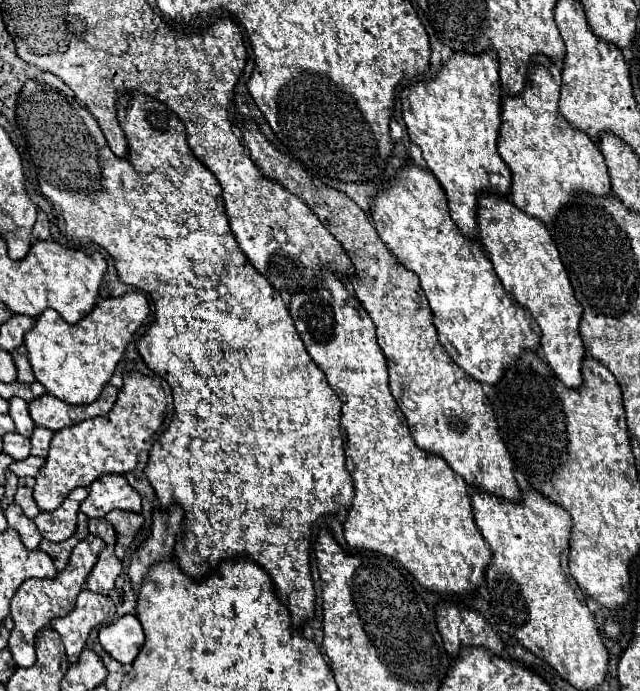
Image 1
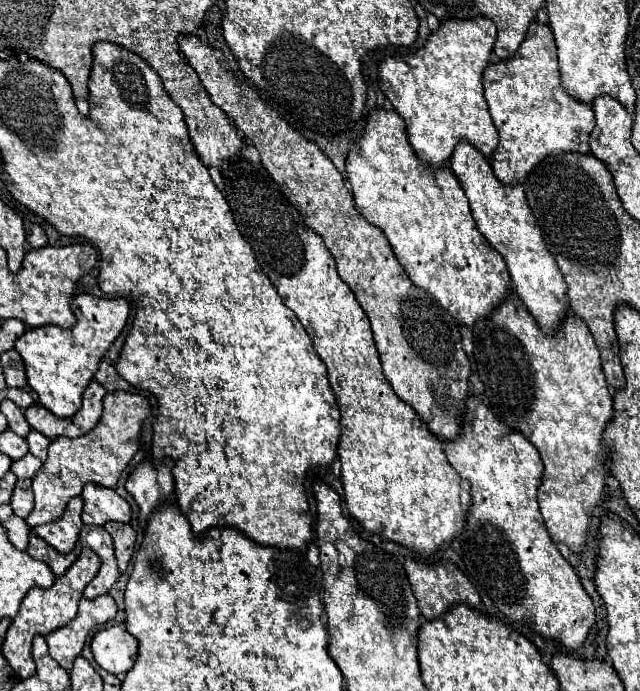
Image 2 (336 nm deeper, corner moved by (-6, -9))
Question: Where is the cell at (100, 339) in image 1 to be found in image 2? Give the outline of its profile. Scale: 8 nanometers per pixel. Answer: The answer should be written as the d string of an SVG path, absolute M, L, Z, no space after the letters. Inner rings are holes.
M80 293L74 297L74 313L78 317L74 329L56 325L34 327L14 345L24 359L28 385L38 393L38 401L58 417L72 417L72 413L80 409L82 393L94 379L100 359L126 327L130 303L122 297L94 297Z

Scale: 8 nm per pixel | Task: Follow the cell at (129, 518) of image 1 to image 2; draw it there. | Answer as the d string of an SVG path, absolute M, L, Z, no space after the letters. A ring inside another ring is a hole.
M108 523L108 525L104 525L104 529L114 539L114 551L116 551L118 567L120 567L120 573L124 573L126 567L128 567L128 563L130 563L130 557L134 553L136 531L128 523Z

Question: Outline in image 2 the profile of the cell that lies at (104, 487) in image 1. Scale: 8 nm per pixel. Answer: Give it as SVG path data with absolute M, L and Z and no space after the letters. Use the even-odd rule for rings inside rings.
M96 483L84 485L82 491L84 499L84 511L82 521L84 525L104 525L108 521L130 521L130 505L126 499L122 499L114 489L102 487Z

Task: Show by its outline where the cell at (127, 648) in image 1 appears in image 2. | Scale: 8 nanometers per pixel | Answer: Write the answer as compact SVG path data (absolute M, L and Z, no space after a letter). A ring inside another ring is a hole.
M108 627L92 637L92 653L96 663L114 673L124 675L138 657L138 639L122 627Z

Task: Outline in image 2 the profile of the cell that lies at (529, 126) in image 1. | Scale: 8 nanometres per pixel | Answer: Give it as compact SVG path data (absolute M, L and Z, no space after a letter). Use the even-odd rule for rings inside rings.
M532 21L526 39L518 47L516 55L508 61L496 61L490 63L484 71L484 93L490 107L492 121L498 129L500 143L492 155L492 169L494 175L504 185L518 185L524 183L524 177L532 173L536 165L548 155L560 155L560 153L582 153L590 155L590 133L594 129L594 111L590 105L580 103L572 99L562 83L558 73L558 57L556 57L556 43L552 37L552 29L548 25L542 25L540 21Z

